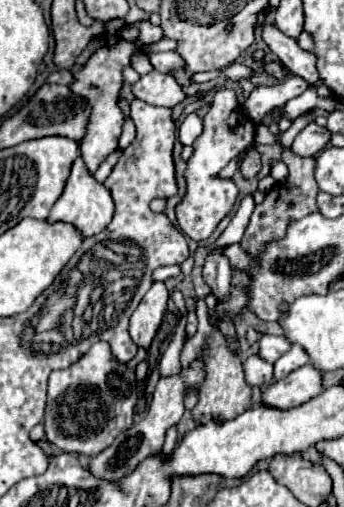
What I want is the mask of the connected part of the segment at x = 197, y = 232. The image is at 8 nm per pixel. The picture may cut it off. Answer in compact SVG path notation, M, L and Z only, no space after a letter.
M221 90L215 94L213 104L203 118L203 134L195 140L195 152L187 162L185 178L187 178L187 196L177 206L177 220L181 226L181 232L193 240L205 240L209 238L217 224L231 212L239 188L233 180L219 178L219 172L245 148L253 144L253 128L255 124L247 120L239 108L239 102L231 90Z

